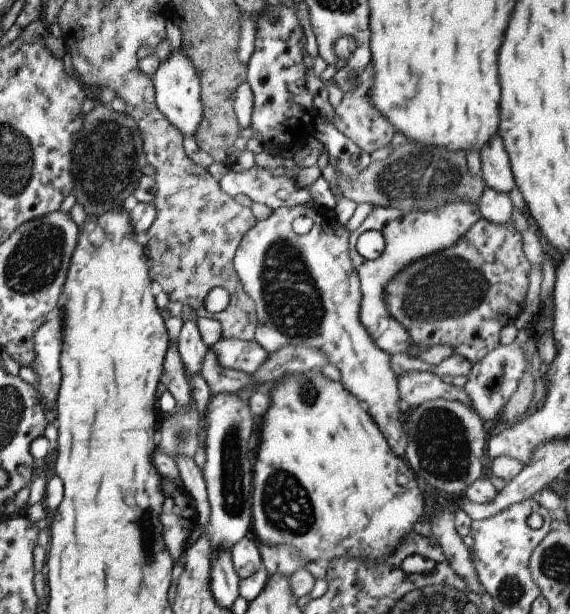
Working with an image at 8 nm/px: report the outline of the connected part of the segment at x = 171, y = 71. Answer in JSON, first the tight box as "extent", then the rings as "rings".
{"extent":[152,48,202,136],"rings":[[[182,48],[179,51],[175,51],[165,62],[157,67],[152,79],[157,108],[174,127],[181,131],[183,136],[194,136],[194,132],[197,127],[200,127],[202,119],[202,102],[200,76],[191,59],[183,52]]]}

